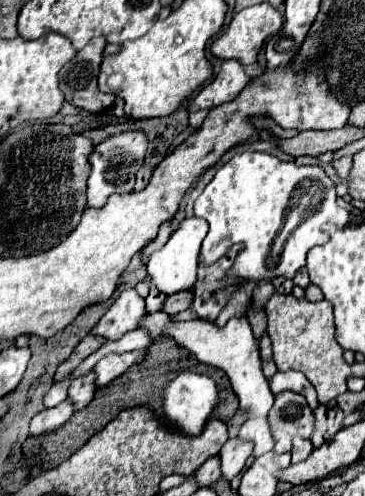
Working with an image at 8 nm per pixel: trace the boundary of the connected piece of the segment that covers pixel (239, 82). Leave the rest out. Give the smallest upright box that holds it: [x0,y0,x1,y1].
[190,60,250,110]

